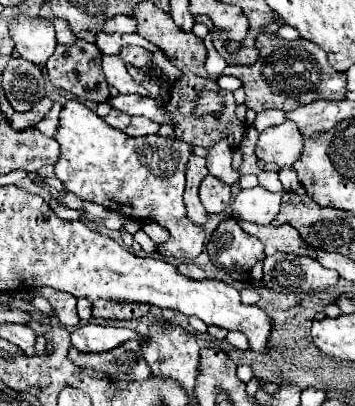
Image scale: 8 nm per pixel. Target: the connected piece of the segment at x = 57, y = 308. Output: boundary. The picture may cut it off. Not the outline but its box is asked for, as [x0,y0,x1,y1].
[32,286,80,326]

